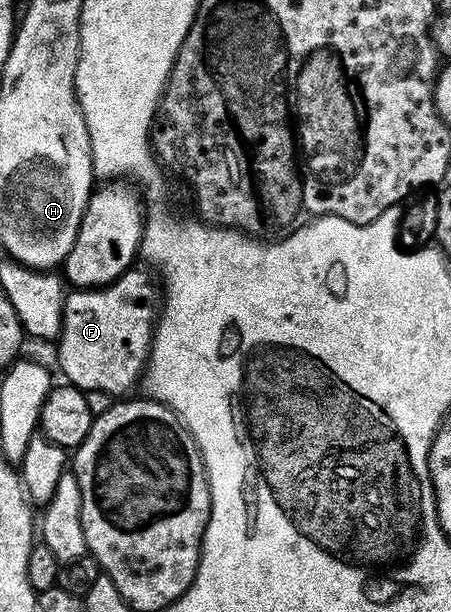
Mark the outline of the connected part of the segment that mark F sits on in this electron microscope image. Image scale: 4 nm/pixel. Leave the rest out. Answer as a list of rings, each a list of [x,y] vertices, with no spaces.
[[[136,270],[125,271],[104,287],[72,289],[65,294],[56,359],[60,362],[61,373],[68,378],[65,380],[85,393],[105,391],[108,395],[116,395],[112,397],[127,396],[131,392],[128,390],[135,383],[137,386],[146,370],[148,352],[152,349],[152,332],[158,318],[158,283],[151,270]]]

